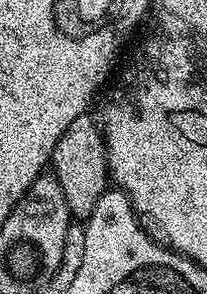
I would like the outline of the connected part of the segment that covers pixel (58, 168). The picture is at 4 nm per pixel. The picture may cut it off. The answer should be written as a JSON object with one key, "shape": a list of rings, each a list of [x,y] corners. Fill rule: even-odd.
{"shape":[[[86,113],[75,117],[71,125],[67,125],[63,137],[53,150],[51,160],[51,174],[57,179],[66,198],[67,209],[74,220],[84,221],[95,209],[99,197],[110,186],[109,155],[105,152],[105,137],[103,128],[92,114]]]}

